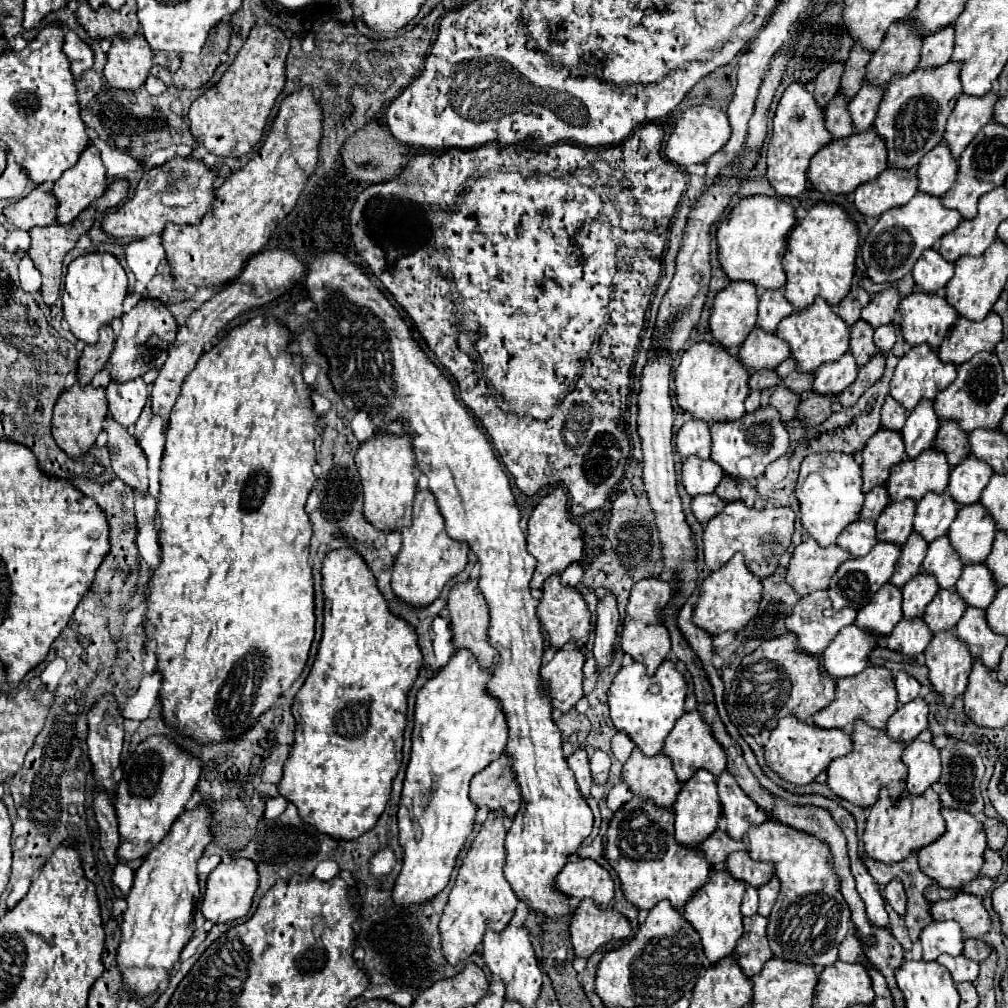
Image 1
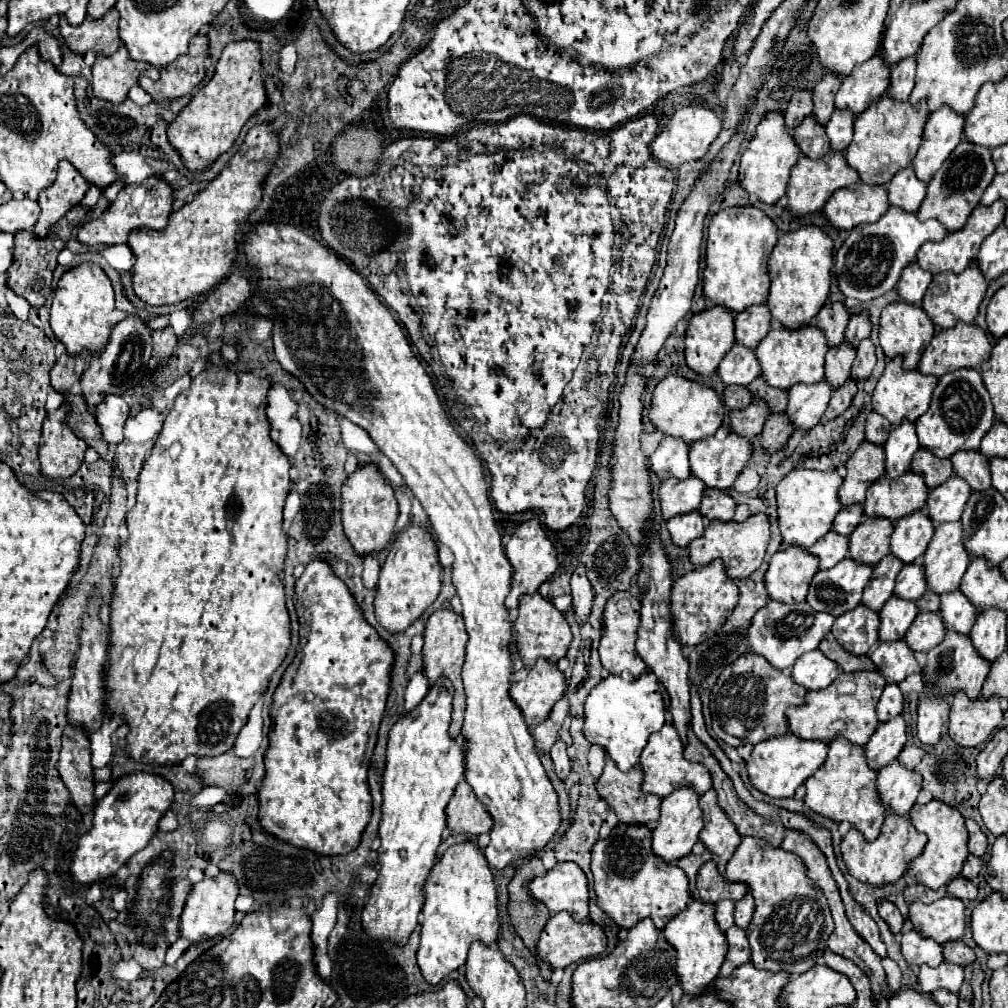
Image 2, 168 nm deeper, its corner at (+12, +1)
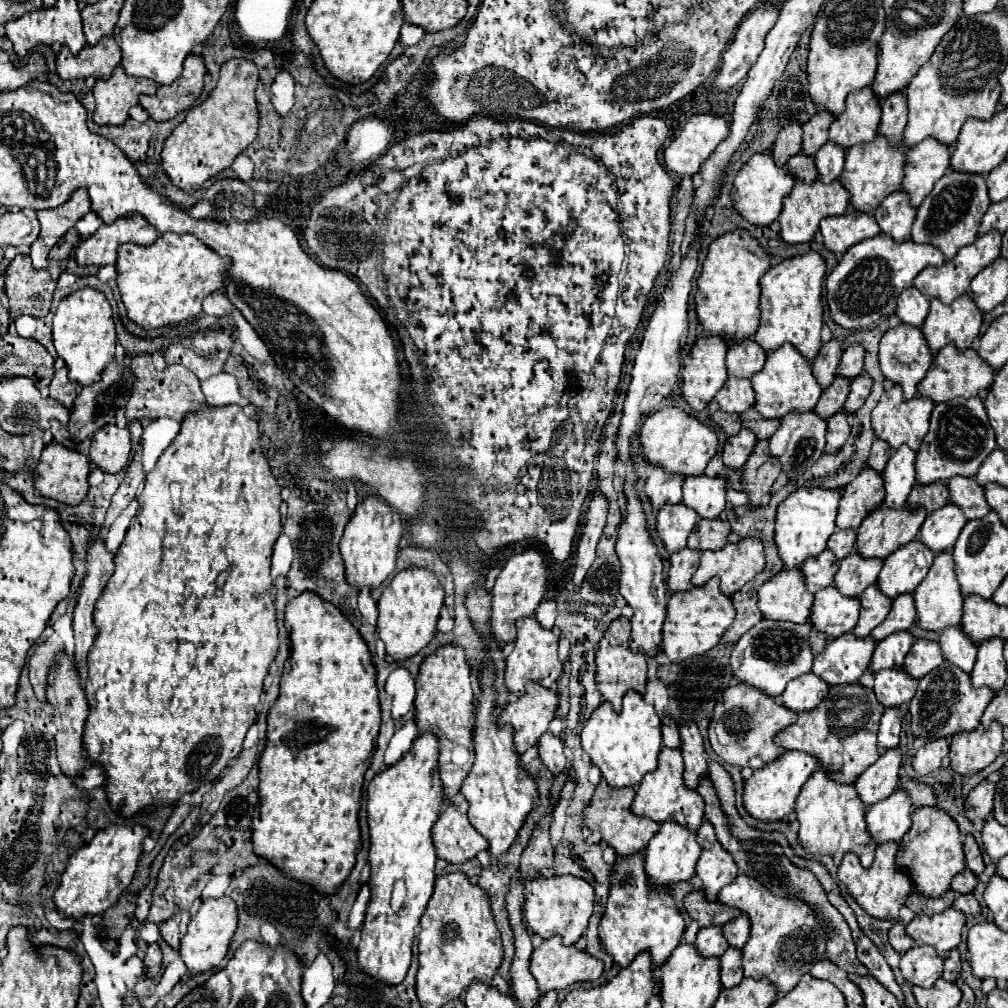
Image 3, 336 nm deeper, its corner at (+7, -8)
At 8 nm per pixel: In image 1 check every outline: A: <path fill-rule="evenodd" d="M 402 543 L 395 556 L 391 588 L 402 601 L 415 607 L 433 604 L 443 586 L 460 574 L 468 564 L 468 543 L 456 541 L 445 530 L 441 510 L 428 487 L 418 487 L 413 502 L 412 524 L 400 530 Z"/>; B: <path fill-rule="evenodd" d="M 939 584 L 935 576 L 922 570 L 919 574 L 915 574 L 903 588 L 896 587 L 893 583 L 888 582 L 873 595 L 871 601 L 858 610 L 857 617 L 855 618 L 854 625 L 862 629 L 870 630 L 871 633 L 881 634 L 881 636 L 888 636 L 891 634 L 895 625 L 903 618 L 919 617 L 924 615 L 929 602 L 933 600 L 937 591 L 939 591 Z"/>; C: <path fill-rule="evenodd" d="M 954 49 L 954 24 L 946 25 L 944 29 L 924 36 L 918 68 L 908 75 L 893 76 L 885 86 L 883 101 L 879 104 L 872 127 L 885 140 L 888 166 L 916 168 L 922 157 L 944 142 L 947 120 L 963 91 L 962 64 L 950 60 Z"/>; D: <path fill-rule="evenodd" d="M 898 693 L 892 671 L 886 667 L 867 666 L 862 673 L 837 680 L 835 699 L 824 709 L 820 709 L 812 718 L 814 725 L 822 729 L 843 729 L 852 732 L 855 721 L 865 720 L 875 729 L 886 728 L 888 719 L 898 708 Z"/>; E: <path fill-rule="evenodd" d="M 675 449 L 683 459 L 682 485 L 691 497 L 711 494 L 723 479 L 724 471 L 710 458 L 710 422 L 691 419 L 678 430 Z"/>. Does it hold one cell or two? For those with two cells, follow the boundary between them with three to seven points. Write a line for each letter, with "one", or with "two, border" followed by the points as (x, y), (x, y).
A: one
B: two, border (901, 588), (901, 610), (904, 617)
C: two, border (949, 60), (942, 64), (918, 68)
D: one
E: two, border (709, 458), (701, 458), (698, 455), (691, 454), (683, 460)

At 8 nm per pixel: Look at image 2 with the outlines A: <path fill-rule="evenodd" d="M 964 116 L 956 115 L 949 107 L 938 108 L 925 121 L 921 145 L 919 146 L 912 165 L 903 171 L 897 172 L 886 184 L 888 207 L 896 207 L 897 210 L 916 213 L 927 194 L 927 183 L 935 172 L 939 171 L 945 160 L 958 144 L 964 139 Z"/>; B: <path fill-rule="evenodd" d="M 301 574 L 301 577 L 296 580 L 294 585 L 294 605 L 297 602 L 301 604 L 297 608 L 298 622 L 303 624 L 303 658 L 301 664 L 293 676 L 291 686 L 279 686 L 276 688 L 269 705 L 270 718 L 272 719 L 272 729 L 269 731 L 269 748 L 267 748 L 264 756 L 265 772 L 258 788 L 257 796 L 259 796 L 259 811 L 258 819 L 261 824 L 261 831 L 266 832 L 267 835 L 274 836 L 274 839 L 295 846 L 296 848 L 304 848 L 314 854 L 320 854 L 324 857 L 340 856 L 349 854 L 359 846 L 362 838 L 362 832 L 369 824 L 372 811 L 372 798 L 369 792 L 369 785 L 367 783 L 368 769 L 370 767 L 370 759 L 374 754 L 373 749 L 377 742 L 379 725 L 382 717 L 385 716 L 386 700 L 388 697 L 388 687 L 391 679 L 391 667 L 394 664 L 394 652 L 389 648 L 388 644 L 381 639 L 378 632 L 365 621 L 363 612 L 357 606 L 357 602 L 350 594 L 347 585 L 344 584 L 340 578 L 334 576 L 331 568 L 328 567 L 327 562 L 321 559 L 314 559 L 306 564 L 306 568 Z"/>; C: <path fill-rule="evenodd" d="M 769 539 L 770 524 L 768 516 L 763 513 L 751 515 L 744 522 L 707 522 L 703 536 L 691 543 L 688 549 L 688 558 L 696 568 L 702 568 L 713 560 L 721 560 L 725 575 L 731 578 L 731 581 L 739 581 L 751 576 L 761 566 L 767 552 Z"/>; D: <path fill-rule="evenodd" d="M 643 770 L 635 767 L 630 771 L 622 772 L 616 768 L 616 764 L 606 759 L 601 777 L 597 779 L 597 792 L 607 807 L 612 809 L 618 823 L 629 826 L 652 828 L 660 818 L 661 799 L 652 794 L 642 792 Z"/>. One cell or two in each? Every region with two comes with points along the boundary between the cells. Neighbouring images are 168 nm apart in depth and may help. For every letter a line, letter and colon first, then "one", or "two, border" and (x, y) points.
A: two, border (912, 165), (913, 174), (921, 182), (926, 183)
B: one
C: one
D: one

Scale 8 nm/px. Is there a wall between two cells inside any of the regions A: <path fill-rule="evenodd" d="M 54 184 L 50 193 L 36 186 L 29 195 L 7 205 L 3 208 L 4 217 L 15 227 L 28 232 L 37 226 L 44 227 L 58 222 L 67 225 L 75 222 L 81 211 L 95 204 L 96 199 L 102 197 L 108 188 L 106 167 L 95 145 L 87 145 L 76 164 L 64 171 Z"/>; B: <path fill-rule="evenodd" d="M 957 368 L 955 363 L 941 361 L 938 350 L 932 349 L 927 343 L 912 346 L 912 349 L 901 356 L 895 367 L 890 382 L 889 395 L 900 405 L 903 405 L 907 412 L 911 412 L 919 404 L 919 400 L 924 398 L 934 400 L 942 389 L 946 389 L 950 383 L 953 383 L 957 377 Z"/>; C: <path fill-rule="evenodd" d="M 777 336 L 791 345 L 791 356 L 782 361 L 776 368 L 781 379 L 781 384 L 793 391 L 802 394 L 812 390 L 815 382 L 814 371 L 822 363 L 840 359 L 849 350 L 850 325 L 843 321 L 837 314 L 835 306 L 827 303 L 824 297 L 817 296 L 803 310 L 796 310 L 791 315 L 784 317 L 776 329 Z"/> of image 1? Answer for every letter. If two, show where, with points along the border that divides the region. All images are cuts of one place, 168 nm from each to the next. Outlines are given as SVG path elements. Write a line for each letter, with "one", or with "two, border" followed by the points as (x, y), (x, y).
A: two, border (52, 191), (57, 201), (56, 219), (58, 221)
B: one
C: two, border (790, 356), (798, 368), (803, 371), (813, 372)

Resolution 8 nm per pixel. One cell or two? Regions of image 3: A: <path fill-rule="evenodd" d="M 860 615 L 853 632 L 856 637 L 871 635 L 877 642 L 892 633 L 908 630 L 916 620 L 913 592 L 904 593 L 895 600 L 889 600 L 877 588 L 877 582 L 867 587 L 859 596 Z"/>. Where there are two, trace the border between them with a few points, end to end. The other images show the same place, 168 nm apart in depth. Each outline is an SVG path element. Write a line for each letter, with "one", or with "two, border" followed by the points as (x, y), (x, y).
A: two, border (893, 600), (887, 615), (870, 634)

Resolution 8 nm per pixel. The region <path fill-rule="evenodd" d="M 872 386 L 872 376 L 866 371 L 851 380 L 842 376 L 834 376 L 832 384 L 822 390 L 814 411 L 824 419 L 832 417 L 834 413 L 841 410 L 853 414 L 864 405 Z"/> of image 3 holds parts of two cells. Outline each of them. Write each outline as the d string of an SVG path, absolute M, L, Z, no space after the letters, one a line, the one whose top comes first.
M863 371L860 376L851 379L848 398L846 398L843 406L845 413L853 414L855 411L858 411L864 405L864 402L866 402L872 386L872 376L866 371Z
M834 376L832 384L827 389L822 390L820 399L814 407L814 411L824 419L828 419L843 410L844 402L848 398L851 380L842 376Z

